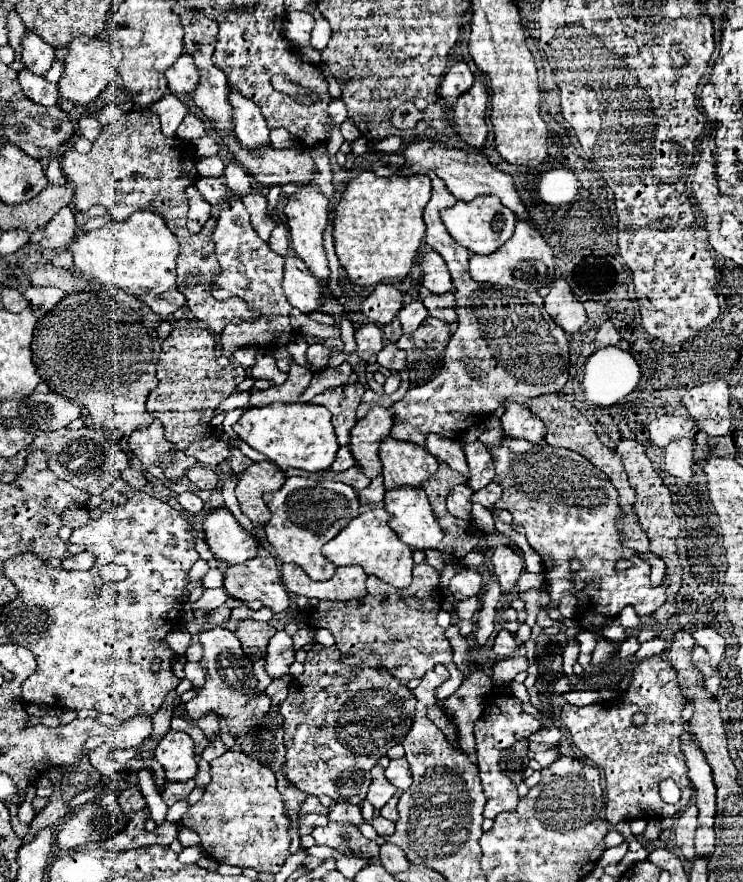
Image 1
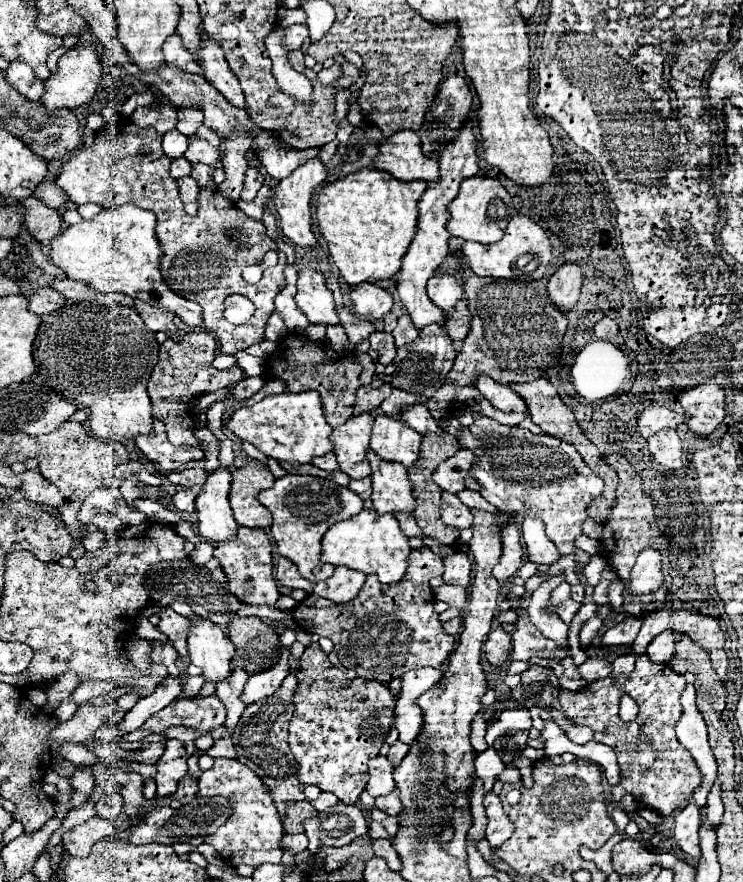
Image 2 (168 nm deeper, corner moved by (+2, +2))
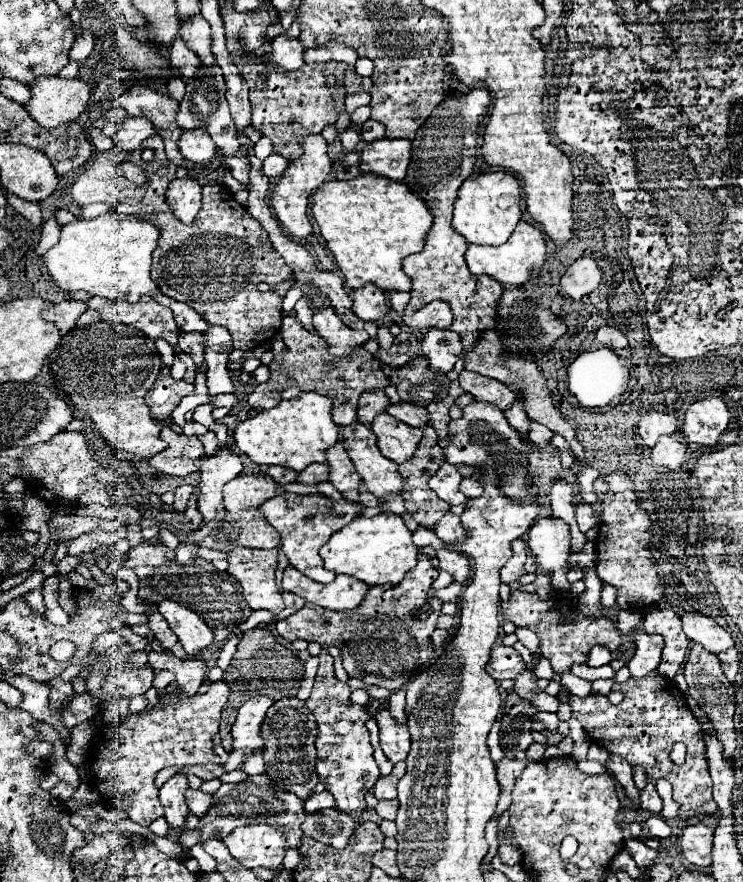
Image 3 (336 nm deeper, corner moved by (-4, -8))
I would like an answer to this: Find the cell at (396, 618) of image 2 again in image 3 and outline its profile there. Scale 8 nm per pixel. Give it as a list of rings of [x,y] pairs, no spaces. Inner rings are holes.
[[[420,554],[416,568],[408,572],[398,586],[370,586],[360,606],[374,608],[374,612],[362,612],[362,616],[358,616],[356,610],[334,612],[306,602],[304,608],[286,620],[276,622],[276,632],[286,642],[300,638],[306,642],[318,642],[322,646],[336,646],[350,678],[360,678],[368,684],[384,686],[394,692],[416,678],[434,660],[430,634],[434,632],[436,618],[440,614],[426,610],[424,606],[428,604],[428,590],[436,576],[438,570],[432,568],[430,558]]]

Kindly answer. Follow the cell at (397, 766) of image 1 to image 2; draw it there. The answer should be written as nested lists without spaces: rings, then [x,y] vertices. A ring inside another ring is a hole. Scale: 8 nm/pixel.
[[[396,742],[394,746],[390,746],[390,752],[388,752],[388,762],[392,762],[392,766],[400,766],[400,762],[404,760],[404,756],[408,754],[408,746],[404,746],[402,742]]]

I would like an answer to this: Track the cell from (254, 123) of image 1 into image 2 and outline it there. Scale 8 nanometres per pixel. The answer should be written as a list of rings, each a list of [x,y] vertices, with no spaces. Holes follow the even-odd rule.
[[[202,36],[200,62],[204,68],[204,76],[216,86],[216,90],[220,90],[220,94],[224,94],[224,98],[228,98],[228,102],[232,102],[234,106],[246,108],[244,92],[240,88],[236,74],[232,74],[228,62],[224,60],[220,46],[206,36]]]

